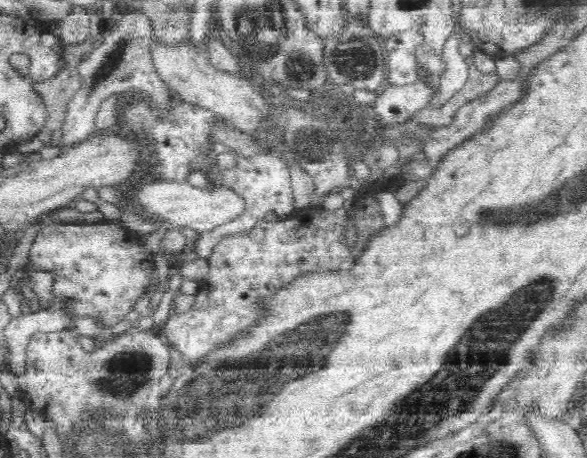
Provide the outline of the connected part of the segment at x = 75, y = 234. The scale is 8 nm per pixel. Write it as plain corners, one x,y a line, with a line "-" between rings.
112,220
100,221
97,223
86,223
86,222
63,222
59,224
51,224
39,231
34,232
34,242
30,247
30,255
29,260
30,265
32,265
33,269
47,271
49,275
53,277
53,286
52,286
52,294
55,295
63,304
64,312
70,321
70,329
75,329
72,327
72,323
77,323
77,321
81,321
81,319
90,319
91,323
94,323
96,327
99,327
99,330
111,331
111,330
120,330
126,326
125,317
132,313
135,310
135,305
137,305
137,301
145,295
150,287
151,281
153,281
153,277
156,277
157,273
155,273
155,261
153,260
153,253
151,251
147,251
145,249
145,245
143,245
143,237
139,235
135,230
131,228
121,226
120,222
115,222

